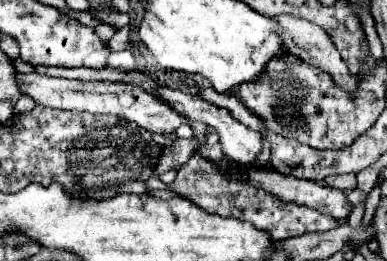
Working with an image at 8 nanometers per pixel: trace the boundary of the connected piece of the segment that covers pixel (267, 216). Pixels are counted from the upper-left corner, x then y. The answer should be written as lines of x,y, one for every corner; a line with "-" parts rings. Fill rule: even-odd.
198,152
190,156
190,160
178,170
176,180
170,184
170,190
178,192
180,196
192,200
196,206
204,208
206,212
220,214
220,216
232,216
238,220
252,220
256,228
272,232
274,240
286,240
292,236
300,236
306,232
324,232
338,228
340,222
328,214
320,214
312,208
296,206
296,204
286,204
272,194
252,188
250,184
236,182
236,180
224,180
224,176
214,168
212,162
204,160

